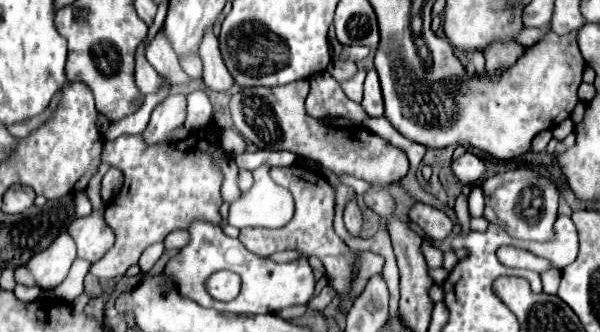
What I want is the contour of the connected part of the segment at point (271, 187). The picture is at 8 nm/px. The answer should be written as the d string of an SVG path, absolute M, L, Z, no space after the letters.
M270 165L254 171L254 185L230 205L228 223L242 227L284 227L294 215L294 201L288 189L270 179Z

